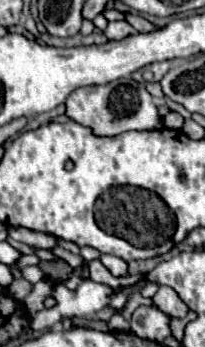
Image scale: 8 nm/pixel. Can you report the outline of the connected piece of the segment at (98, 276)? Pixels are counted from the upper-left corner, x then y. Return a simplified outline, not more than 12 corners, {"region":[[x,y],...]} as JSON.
{"region":[[100,260],[88,264],[94,282],[112,288],[130,286],[140,276],[114,278]]}

